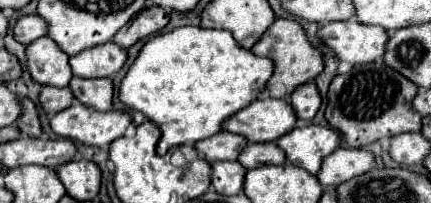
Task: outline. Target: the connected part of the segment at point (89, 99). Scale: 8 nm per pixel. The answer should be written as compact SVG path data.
M73 77L69 87L73 95L87 107L97 111L113 109L113 81L111 79L79 79Z

